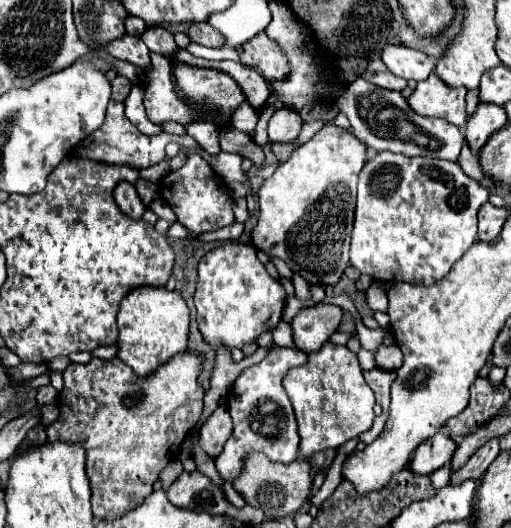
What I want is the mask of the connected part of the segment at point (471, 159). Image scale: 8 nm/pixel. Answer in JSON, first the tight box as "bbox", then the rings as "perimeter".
{"bbox":[458,144,488,184],"perimeter":[[[464,144],[464,148],[462,148],[462,154],[460,154],[460,158],[458,158],[458,164],[462,166],[462,170],[464,170],[470,178],[476,178],[480,184],[488,180],[486,174],[482,172],[482,166],[480,166],[478,156],[476,156],[466,144]]]}

